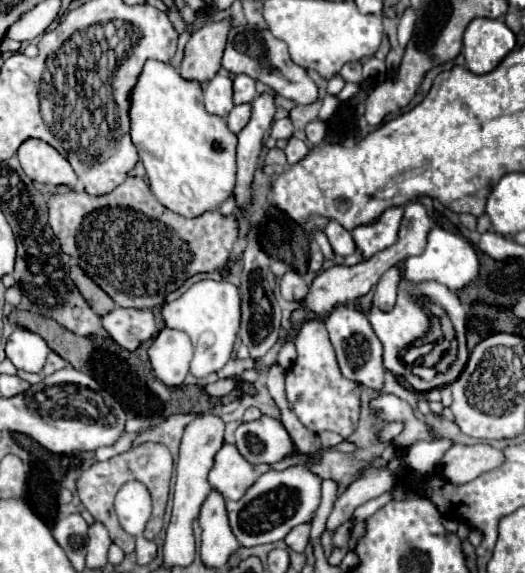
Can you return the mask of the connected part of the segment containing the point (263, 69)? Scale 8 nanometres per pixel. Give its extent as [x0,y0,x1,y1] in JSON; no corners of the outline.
[222,25,318,105]

